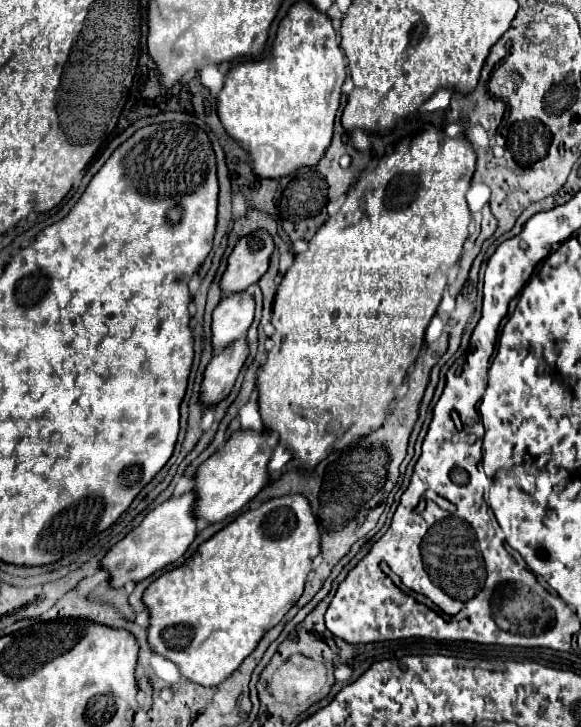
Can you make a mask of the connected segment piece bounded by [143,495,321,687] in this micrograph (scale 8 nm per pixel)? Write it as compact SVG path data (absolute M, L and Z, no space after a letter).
M303 495L275 497L257 509L241 513L209 541L201 543L189 561L163 573L145 589L143 603L149 611L147 641L151 649L173 661L179 667L181 677L203 687L219 685L243 663L261 637L297 603L313 559L319 555L319 539L317 521Z

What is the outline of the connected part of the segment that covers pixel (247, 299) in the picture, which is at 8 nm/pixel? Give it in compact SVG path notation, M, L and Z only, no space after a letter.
M249 293L227 295L213 311L211 321L211 343L213 349L223 349L247 333L253 323L255 301Z

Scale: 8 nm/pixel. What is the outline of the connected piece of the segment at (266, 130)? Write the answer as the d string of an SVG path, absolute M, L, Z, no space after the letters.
M299 1L279 23L271 53L259 61L247 61L231 67L225 87L219 93L217 113L225 131L249 149L253 173L261 179L281 179L301 167L315 167L327 151L333 135L333 121L341 101L341 85L345 81L345 57L337 45L337 33L331 19L319 13L311 3Z

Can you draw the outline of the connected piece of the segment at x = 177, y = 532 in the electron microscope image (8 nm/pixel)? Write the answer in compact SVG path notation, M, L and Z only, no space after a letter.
M183 493L177 499L169 499L147 513L139 527L135 527L129 535L125 535L119 543L115 543L107 555L101 559L101 567L109 571L109 585L113 589L123 587L125 583L133 581L139 583L149 575L161 571L169 563L175 563L191 545L197 535L197 519L193 517L195 495Z

